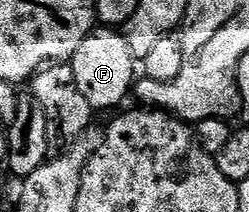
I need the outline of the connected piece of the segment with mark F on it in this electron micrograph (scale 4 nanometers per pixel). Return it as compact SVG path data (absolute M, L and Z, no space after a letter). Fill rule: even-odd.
M95 28L86 35L84 44L76 48L74 57L69 59L68 65L76 76L76 88L80 88L80 96L88 100L88 104L95 112L110 110L118 106L126 97L131 97L132 87L135 85L134 66L136 60L132 52L128 52L126 38L114 28Z

